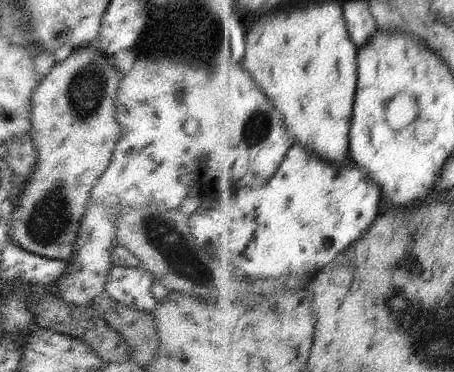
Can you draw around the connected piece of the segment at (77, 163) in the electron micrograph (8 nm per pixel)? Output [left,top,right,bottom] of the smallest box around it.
[6,43,125,260]

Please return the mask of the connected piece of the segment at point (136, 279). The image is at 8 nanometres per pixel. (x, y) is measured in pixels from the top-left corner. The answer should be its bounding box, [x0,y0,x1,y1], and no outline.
[104,266,158,311]

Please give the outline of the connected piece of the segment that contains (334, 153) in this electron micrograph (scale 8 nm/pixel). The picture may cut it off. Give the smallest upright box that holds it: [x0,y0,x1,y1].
[246,2,360,164]

